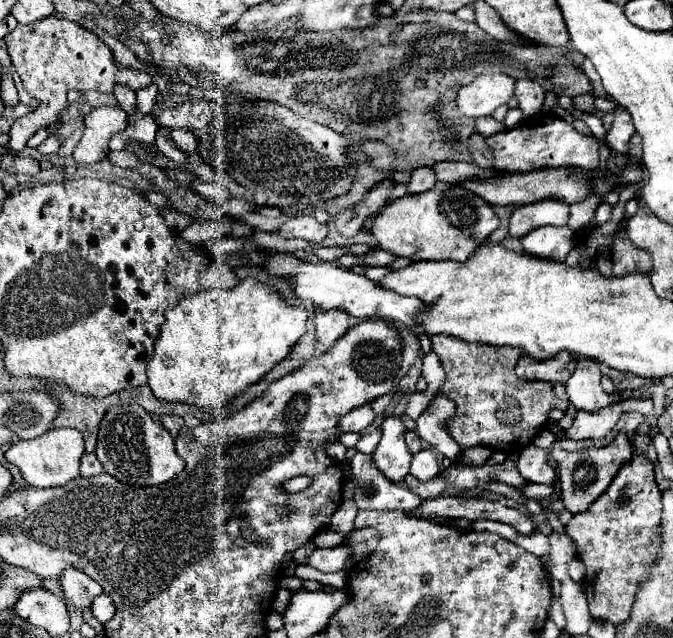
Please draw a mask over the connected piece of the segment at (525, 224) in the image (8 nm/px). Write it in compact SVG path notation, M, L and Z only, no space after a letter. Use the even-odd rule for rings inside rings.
M547 198L533 204L517 206L509 218L509 234L521 238L539 226L565 226L569 218L569 204L561 198Z

